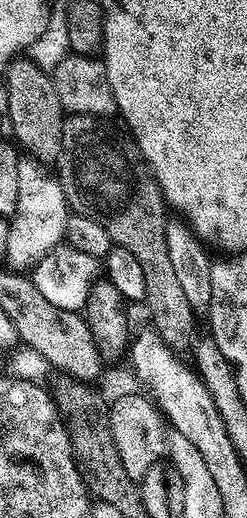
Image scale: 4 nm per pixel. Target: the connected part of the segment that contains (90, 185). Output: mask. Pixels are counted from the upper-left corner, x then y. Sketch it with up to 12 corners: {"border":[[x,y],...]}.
{"border":[[63,118],[73,214],[140,261],[153,330],[189,352],[196,311],[168,257],[168,204],[137,143]]}

